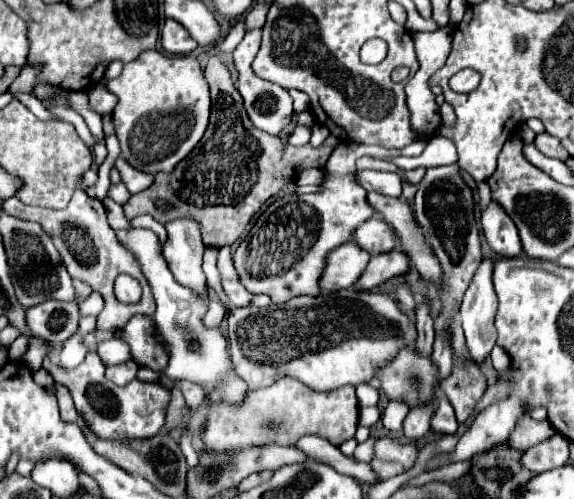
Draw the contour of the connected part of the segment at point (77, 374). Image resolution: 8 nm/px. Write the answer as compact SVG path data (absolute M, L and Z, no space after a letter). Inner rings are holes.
M87 353L85 361L77 369L71 369L71 371L61 369L57 363L51 363L49 359L45 359L43 367L53 375L55 383L65 385L71 391L75 409L89 423L87 427L99 439L127 443L133 439L155 437L161 431L161 427L165 423L167 405L171 401L171 391L165 389L163 385L145 383L145 381L135 379L129 385L119 387L105 377L105 365L97 353Z

